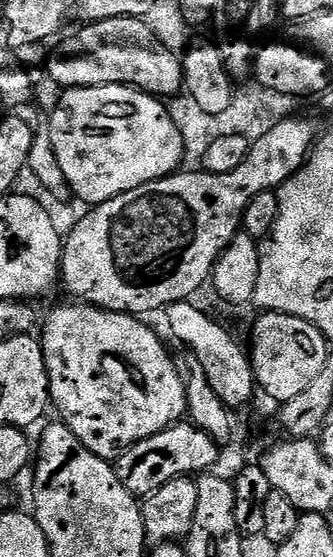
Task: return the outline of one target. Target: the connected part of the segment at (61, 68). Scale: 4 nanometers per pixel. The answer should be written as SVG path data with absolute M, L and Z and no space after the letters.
M123 16L83 26L85 28L78 29L73 36L65 35L59 41L60 49L48 60L48 76L54 83L61 84L61 89L124 84L157 98L181 95L184 86L181 57L157 43L143 19Z

